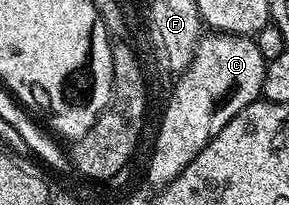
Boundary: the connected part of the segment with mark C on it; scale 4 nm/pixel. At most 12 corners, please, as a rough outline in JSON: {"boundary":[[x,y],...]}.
{"boundary":[[201,38],[156,131],[147,182],[177,179],[261,98],[255,38]]}

